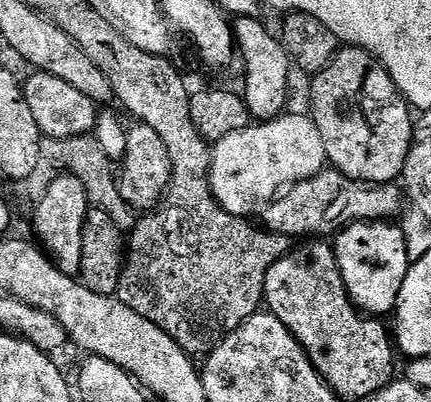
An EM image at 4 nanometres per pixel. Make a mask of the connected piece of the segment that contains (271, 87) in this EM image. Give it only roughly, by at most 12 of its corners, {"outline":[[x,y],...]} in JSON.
{"outline":[[262,19],[232,23],[248,69],[243,91],[259,122],[286,109],[289,68],[282,41]]}

